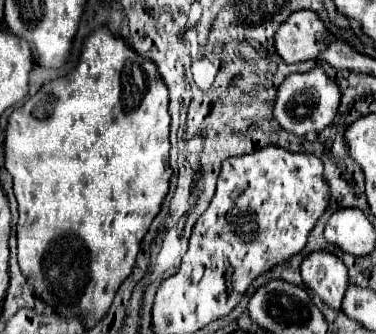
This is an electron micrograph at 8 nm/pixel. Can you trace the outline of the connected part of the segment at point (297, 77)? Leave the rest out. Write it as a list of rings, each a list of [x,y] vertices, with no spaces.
[[[321,68],[303,72],[303,74],[291,74],[277,90],[273,120],[279,124],[281,130],[297,136],[305,136],[309,132],[321,132],[333,122],[339,106],[339,98],[341,98],[341,92],[337,84],[329,80]]]

